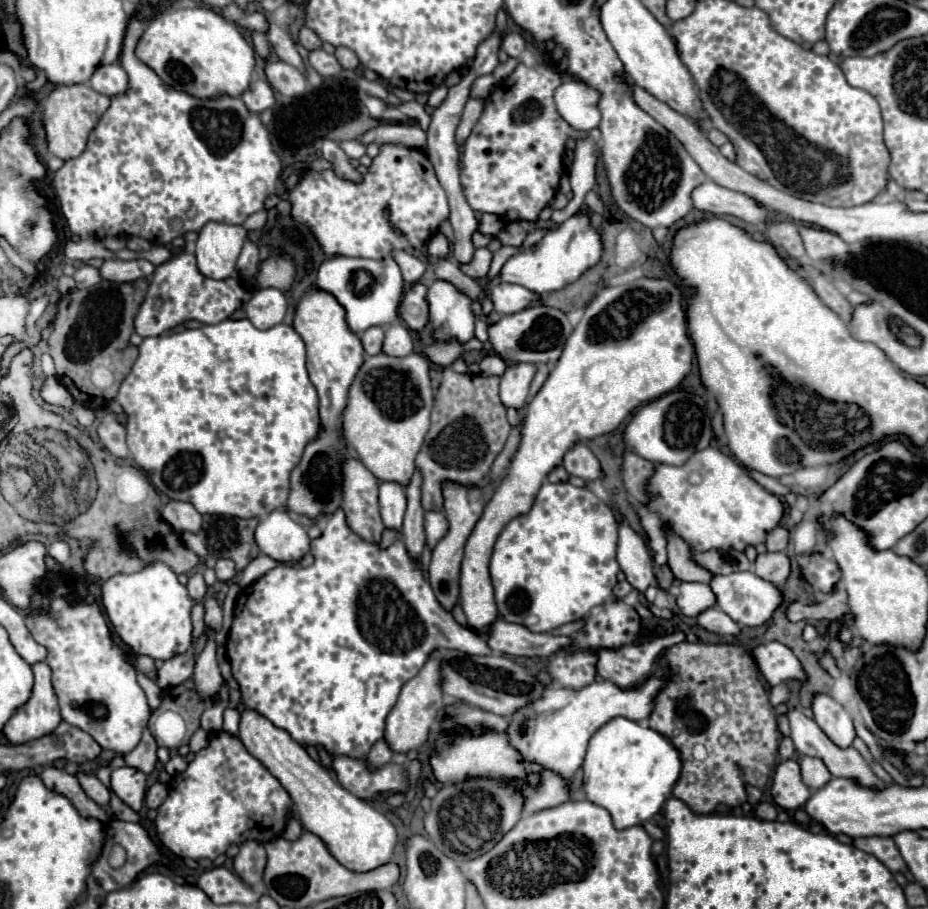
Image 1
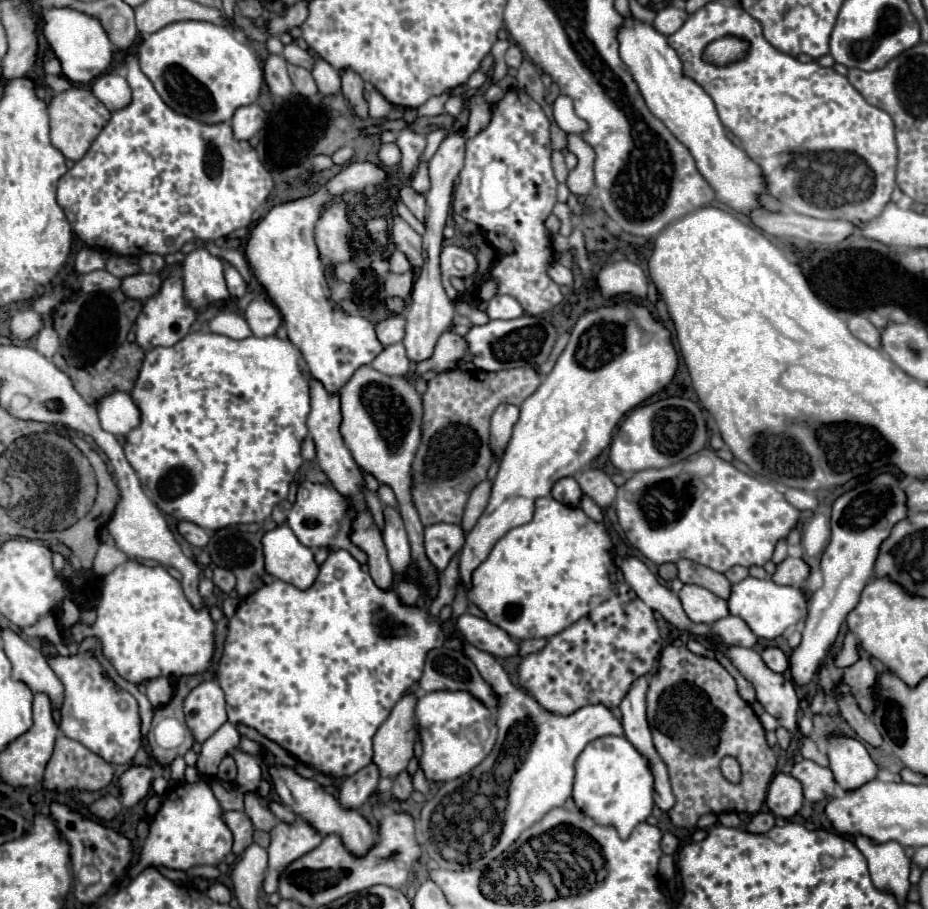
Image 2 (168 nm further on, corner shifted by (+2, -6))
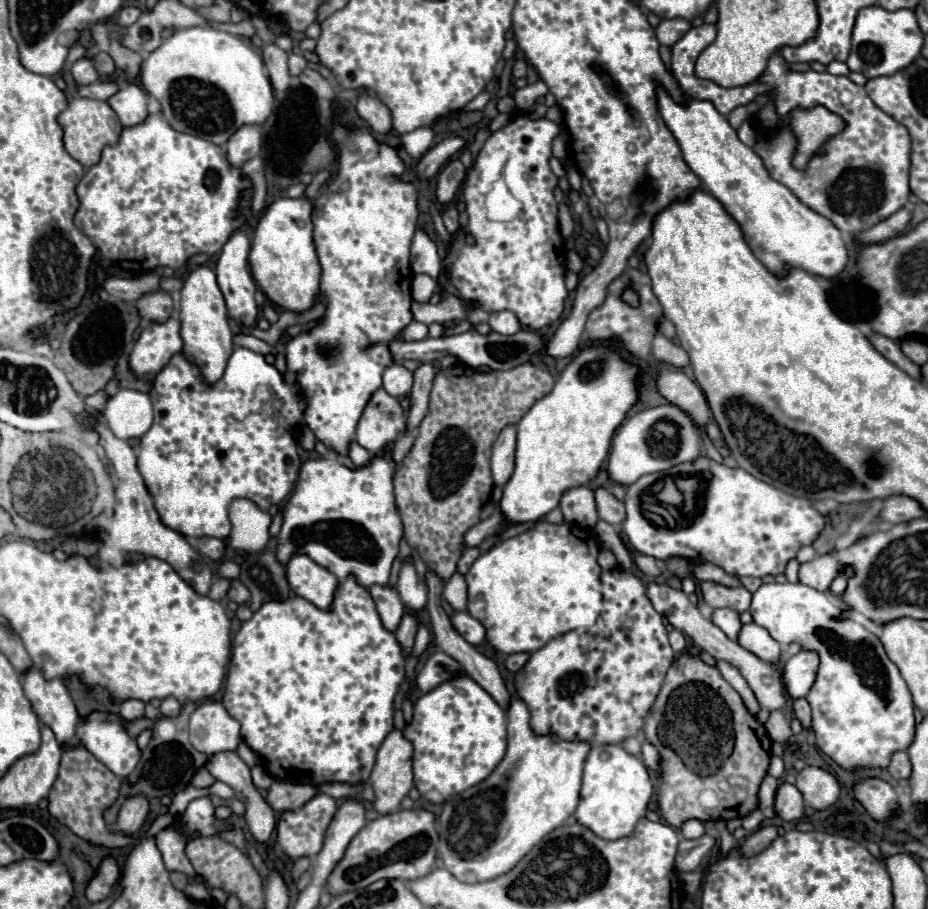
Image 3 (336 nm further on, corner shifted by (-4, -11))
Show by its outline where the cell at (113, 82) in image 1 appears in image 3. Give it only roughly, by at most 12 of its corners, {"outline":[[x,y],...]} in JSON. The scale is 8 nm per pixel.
{"outline":[[130,83],[108,99],[124,127],[148,115],[144,91]]}

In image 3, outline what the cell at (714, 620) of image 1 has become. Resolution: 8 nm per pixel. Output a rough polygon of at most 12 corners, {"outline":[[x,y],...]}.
{"outline":[[756,623],[742,625],[738,643],[768,663],[782,647]]}

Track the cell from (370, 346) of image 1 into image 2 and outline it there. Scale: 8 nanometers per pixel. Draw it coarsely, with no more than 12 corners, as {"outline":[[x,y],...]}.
{"outline":[[390,316],[376,324],[382,344],[402,342],[406,318]]}

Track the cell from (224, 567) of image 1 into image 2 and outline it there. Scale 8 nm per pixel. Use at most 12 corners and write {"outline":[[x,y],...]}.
{"outline":[[214,568],[214,584],[232,592],[236,578],[226,568]]}

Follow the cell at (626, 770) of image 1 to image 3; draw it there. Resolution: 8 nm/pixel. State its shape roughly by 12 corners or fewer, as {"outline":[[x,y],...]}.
{"outline":[[596,743],[584,761],[580,825],[630,837],[654,785],[638,757]]}

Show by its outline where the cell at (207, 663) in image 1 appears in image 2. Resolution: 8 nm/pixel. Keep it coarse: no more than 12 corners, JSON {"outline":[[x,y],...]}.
{"outline":[[214,680],[184,700],[186,724],[206,742],[226,720],[224,692]]}

